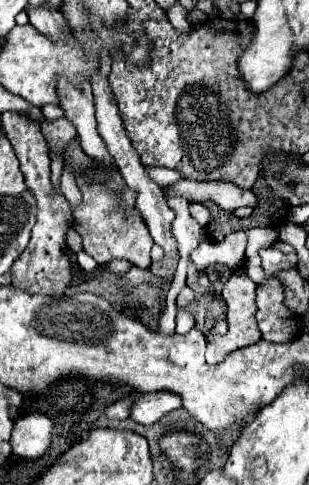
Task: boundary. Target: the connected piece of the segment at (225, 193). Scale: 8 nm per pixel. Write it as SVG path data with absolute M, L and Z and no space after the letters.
M181 179L171 189L173 195L181 195L189 201L213 201L225 211L235 211L239 207L257 207L257 195L249 189L235 187L227 181L191 181Z

